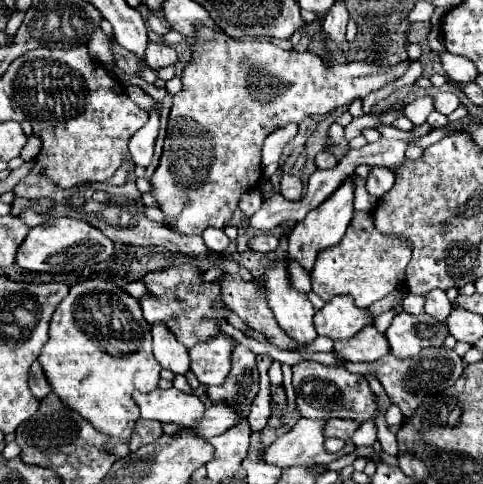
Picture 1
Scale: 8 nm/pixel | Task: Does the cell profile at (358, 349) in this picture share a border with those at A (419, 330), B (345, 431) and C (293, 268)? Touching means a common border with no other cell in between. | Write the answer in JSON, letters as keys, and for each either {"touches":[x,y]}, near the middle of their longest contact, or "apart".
{"A":{"touches":[387,342]},"B":"apart","C":"apart"}

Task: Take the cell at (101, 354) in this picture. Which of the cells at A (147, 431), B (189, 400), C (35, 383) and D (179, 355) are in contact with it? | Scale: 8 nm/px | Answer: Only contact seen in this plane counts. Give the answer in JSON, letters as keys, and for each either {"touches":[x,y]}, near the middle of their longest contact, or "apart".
{"A":{"touches":[132,433]},"B":{"touches":[136,401]},"C":{"touches":[44,375]},"D":{"touches":[152,348]}}

